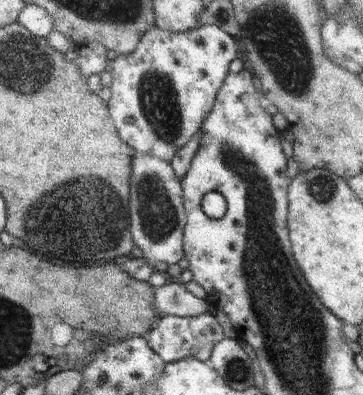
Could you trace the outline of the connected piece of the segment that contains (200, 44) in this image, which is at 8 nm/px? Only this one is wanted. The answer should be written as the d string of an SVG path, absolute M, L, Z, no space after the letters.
M202 25L183 33L165 31L156 26L149 28L134 52L112 56L110 60L112 96L106 106L120 138L134 152L154 155L170 163L178 149L200 134L203 120L212 110L220 87L228 80L228 66L240 54L235 37L218 25Z

